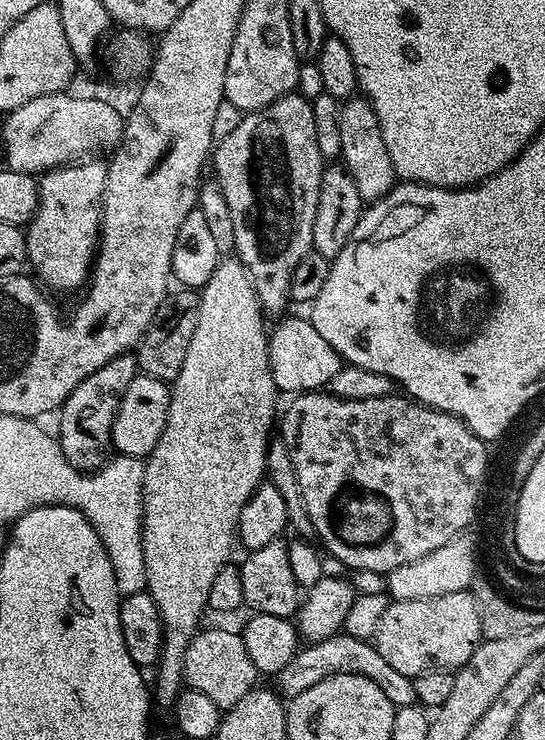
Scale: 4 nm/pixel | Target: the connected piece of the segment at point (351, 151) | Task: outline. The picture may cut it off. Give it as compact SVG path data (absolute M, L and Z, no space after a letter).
M360 94L343 101L339 109L342 130L339 159L353 178L358 194L364 202L381 200L388 191L396 187L398 177L394 170L394 162L390 162L390 154L386 151L386 141L382 138L378 114L374 114L374 106Z

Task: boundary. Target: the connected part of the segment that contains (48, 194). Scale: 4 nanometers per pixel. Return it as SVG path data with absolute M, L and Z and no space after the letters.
M84 158L79 162L57 166L51 172L43 173L38 180L38 203L26 225L24 241L28 247L27 263L30 268L32 264L33 268L31 271L38 277L39 283L53 293L83 289L90 279L94 257L98 251L100 205L104 203L104 187L108 177L107 163L103 159L96 159L100 158Z

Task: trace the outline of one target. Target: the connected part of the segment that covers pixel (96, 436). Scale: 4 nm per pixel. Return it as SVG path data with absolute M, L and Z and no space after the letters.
M125 354L106 362L94 374L90 374L66 398L63 408L59 409L60 432L58 447L66 454L66 462L80 472L94 472L107 464L113 455L112 427L116 421L116 411L120 408L120 399L126 394L126 386L138 374L136 357Z

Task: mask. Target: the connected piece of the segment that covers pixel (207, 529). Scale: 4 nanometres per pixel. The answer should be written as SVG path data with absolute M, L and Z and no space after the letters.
M224 258L221 259L220 265L214 270L214 274L210 278L210 282L206 282L202 291L200 292L200 309L198 310L198 326L194 326L194 338L190 338L190 347L186 350L186 362L182 362L182 370L178 374L176 380L171 381L170 387L172 389L172 397L170 398L170 414L166 418L166 430L162 430L162 438L158 438L158 446L154 446L154 450L144 460L144 529L142 530L142 550L144 551L144 557L146 558L146 582L148 587L146 589L148 595L154 598L154 602L158 606L158 612L160 614L160 622L164 630L164 639L160 642L160 659L156 661L154 665L154 673L156 672L156 684L154 680L154 700L157 705L160 704L164 708L171 709L176 703L177 696L182 691L182 685L184 684L184 659L186 658L186 650L190 646L192 639L196 637L196 633L201 631L202 623L200 619L203 618L204 612L208 608L208 599L210 598L210 586L214 582L215 576L218 575L218 570L222 570L222 566L229 563L230 557L228 556L232 552L232 540L237 539L238 529L240 527L240 515L242 514L242 506L246 506L246 502L254 494L254 490L260 487L262 481L265 479L268 471L268 446L274 436L274 425L278 420L278 408L276 412L276 396L278 397L278 389L274 378L272 377L272 370L270 368L270 358L268 357L268 338L269 333L264 332L264 319L266 319L265 313L260 307L258 298L256 297L256 291L252 285L252 279L248 277L248 271L245 270L243 264L240 263L239 259L236 258Z

